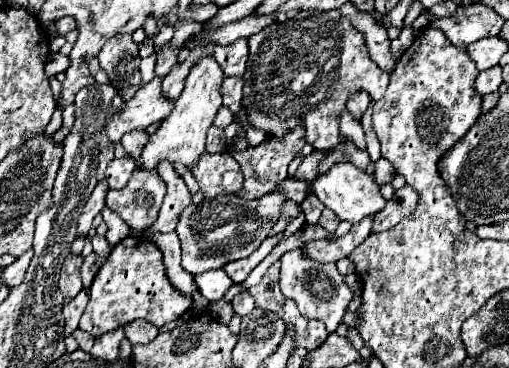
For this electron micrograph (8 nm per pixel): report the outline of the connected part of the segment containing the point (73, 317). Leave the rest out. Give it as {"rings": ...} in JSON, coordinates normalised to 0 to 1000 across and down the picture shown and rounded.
{"rings":[[[161,785],[145,813],[138,813],[138,818],[126,829],[126,840],[122,840],[126,867],[130,867],[126,910],[141,910],[145,894],[153,894],[153,872],[157,872],[157,861],[161,861],[169,829],[173,829],[173,796],[169,796],[165,785]]]}

